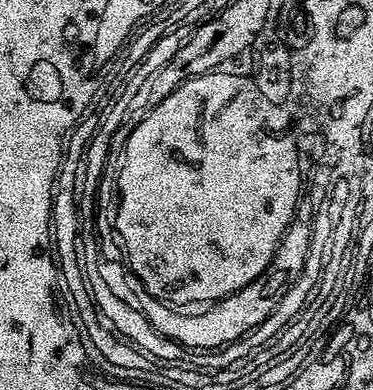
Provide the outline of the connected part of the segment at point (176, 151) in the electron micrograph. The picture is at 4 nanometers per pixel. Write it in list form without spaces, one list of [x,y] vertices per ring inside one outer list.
[[[219,73],[218,76],[212,77],[196,77],[195,79],[185,79],[172,93],[168,93],[168,97],[164,97],[164,101],[160,101],[153,107],[147,115],[140,120],[139,123],[133,124],[129,128],[130,136],[126,139],[126,152],[122,155],[122,168],[118,171],[118,212],[114,215],[114,227],[118,230],[118,235],[122,238],[122,247],[126,250],[124,256],[125,262],[128,264],[134,275],[142,282],[144,289],[152,296],[153,299],[158,299],[167,305],[182,305],[178,303],[202,303],[201,305],[213,305],[219,299],[227,299],[229,295],[235,295],[240,289],[244,289],[252,281],[256,281],[268,269],[268,265],[274,260],[274,255],[278,252],[278,247],[282,243],[282,237],[286,234],[290,223],[294,220],[298,209],[299,202],[304,194],[304,167],[302,171],[302,163],[298,158],[301,157],[303,148],[298,142],[291,139],[285,139],[286,119],[275,115],[273,109],[270,107],[269,101],[264,98],[264,92],[261,89],[256,89],[253,83],[245,83],[243,79],[229,79],[223,77]]]

